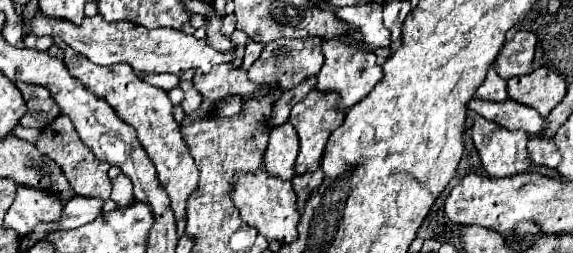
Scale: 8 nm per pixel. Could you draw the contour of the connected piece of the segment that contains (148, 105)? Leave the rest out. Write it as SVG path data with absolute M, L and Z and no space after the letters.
M54 41L54 43L64 49L64 53L66 53L64 63L68 67L70 75L74 79L78 79L94 95L104 99L116 111L116 115L122 121L126 121L128 125L132 125L136 129L140 145L148 153L150 161L156 167L160 183L166 187L166 191L170 195L170 203L172 203L176 219L184 219L188 197L198 189L200 171L198 171L198 167L196 167L196 163L194 163L194 159L188 151L188 145L186 145L184 135L182 135L182 127L172 117L172 103L168 99L168 93L158 89L158 87L152 87L152 85L144 83L134 73L134 69L130 69L130 65L120 63L120 65L102 67L102 65L92 63L88 57L82 57L80 53L74 53L74 49L70 49L68 45L64 45L60 41Z

